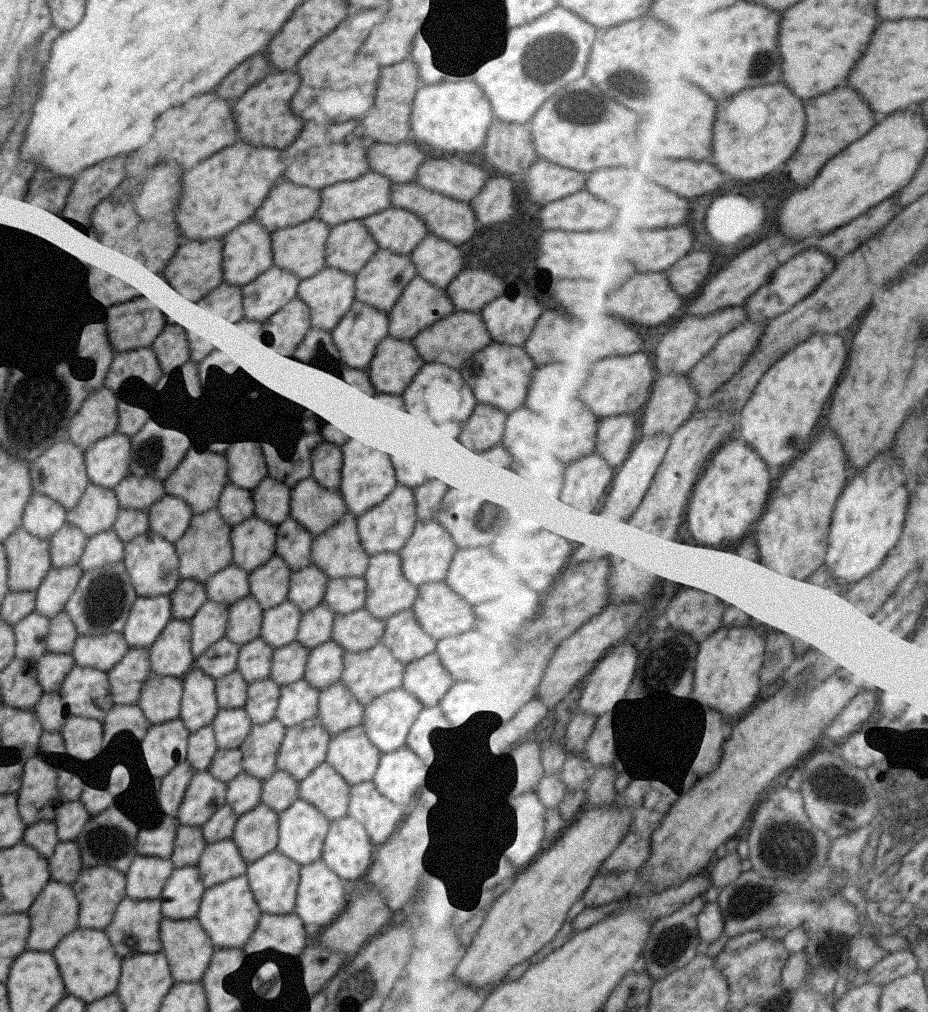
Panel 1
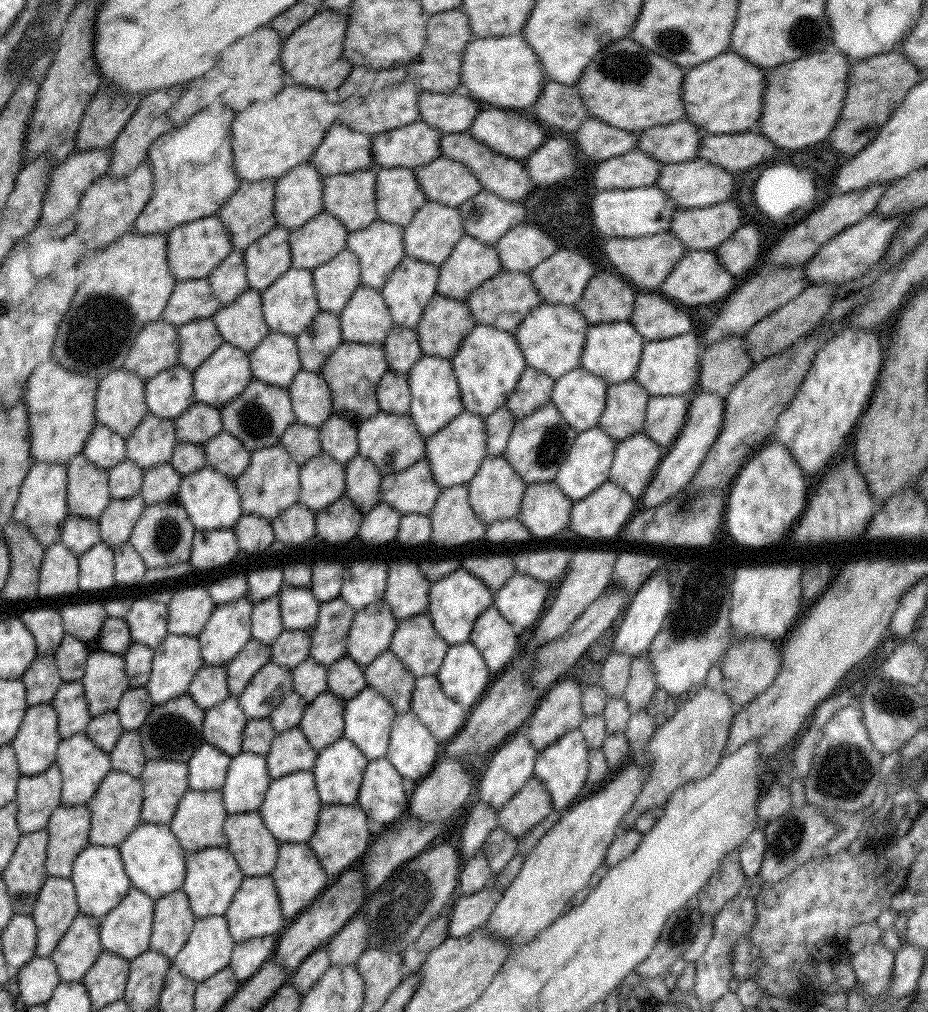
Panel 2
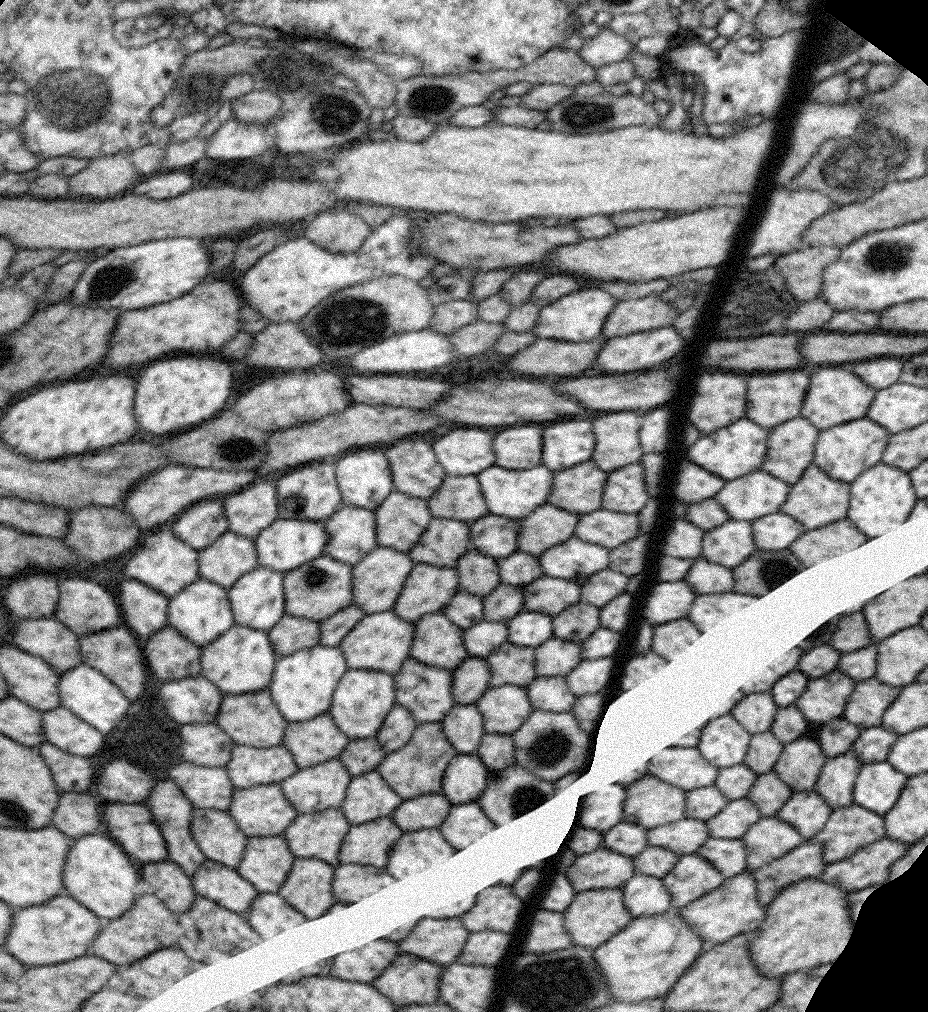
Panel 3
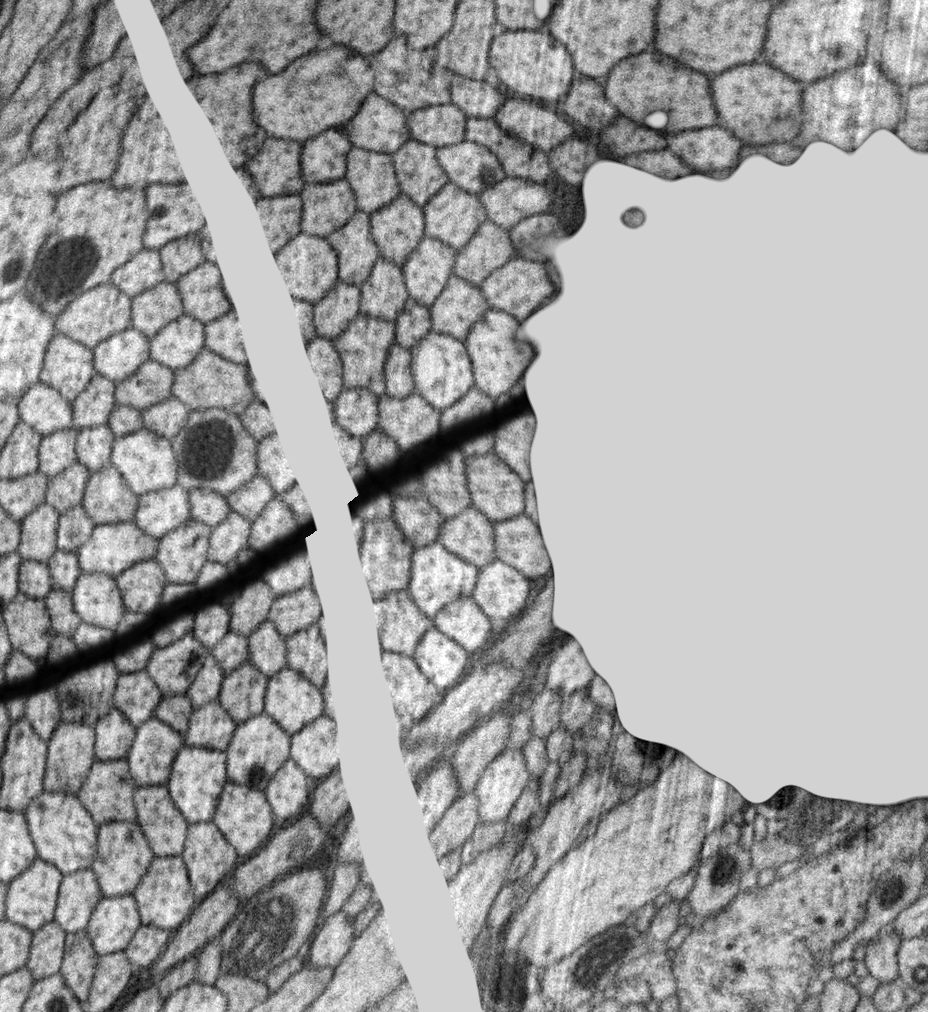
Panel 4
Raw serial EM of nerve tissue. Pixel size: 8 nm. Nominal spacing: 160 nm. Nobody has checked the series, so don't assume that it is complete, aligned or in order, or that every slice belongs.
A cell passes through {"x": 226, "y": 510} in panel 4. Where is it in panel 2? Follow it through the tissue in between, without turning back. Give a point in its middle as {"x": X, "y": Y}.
{"x": 254, "y": 533}

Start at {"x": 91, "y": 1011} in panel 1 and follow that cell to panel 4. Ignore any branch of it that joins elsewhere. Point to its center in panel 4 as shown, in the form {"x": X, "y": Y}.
{"x": 81, "y": 893}

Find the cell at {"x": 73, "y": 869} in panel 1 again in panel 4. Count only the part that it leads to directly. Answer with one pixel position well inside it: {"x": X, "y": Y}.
{"x": 44, "y": 711}

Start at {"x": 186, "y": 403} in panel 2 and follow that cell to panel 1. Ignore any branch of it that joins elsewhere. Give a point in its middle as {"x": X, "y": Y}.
{"x": 107, "y": 462}

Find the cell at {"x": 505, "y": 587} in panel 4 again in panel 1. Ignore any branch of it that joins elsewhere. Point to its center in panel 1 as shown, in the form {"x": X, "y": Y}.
{"x": 467, "y": 704}

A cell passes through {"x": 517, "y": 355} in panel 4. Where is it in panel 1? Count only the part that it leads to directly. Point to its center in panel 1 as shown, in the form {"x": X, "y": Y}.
{"x": 439, "y": 403}

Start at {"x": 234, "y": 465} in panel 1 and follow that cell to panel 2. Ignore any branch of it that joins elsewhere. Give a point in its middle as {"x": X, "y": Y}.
{"x": 311, "y": 396}

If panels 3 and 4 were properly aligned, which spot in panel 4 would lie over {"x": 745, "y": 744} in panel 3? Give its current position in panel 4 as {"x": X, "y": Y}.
{"x": 72, "y": 612}

